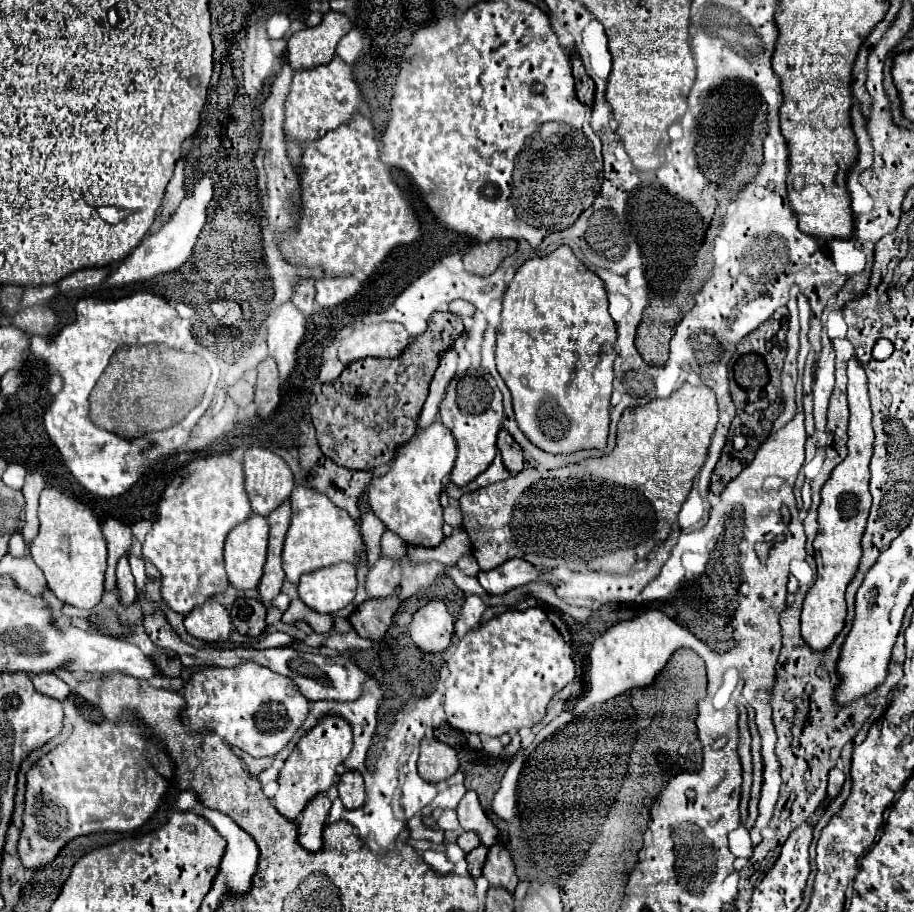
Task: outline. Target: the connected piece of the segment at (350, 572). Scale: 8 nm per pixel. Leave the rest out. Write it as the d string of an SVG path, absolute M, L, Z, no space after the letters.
M340 562L308 572L300 578L298 594L302 602L316 612L338 612L356 596L356 566L350 562Z

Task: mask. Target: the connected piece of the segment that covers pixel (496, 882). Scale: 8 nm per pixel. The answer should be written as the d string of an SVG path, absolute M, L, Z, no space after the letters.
M496 844L488 850L488 858L486 858L482 874L490 880L492 886L502 886L510 894L514 894L518 876L514 874L514 862L510 858L510 852L504 846Z

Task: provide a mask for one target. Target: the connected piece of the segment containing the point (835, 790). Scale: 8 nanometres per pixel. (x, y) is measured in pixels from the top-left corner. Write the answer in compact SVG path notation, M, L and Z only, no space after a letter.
M832 768L832 770L830 770L830 778L828 778L828 792L826 792L826 800L824 800L822 808L828 808L828 804L830 804L830 802L840 794L844 780L846 780L846 776L844 776L844 772L842 772L840 768Z

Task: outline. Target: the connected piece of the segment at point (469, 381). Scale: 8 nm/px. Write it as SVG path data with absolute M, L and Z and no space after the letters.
M486 372L468 374L464 378L454 378L446 390L440 404L442 424L454 434L458 444L458 458L450 472L450 480L456 486L470 484L478 474L482 474L496 456L496 436L502 424L502 394L494 378Z

